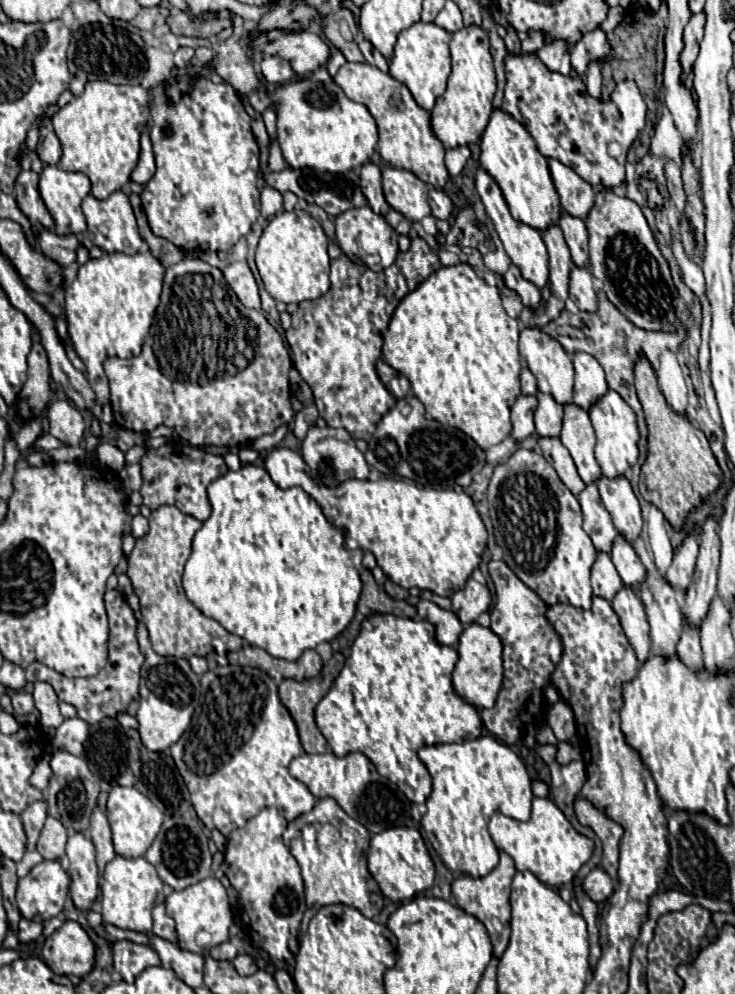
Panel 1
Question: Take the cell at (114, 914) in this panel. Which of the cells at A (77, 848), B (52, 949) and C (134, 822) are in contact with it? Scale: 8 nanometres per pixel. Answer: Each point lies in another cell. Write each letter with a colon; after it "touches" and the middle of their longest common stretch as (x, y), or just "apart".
A: touches (100, 885)
B: apart
C: touches (128, 857)

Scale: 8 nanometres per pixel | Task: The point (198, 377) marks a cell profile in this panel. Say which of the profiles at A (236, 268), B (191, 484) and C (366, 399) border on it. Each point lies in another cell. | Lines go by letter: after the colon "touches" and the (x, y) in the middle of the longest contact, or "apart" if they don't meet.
A: touches (236, 295)
B: touches (192, 445)
C: touches (288, 349)

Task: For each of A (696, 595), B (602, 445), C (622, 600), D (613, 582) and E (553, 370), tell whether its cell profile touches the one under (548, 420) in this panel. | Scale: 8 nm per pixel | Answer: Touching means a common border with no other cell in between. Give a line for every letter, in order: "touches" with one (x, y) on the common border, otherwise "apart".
A: apart
B: apart
C: apart
D: apart
E: touches (551, 395)

